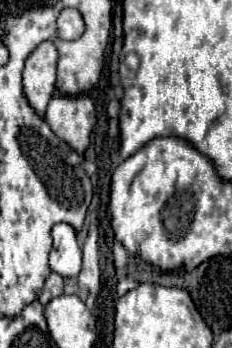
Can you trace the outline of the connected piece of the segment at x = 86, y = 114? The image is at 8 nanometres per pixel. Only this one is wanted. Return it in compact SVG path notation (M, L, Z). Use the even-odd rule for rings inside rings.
M53 95L45 121L53 133L69 143L77 153L83 153L89 147L89 135L95 127L95 105L89 95Z

